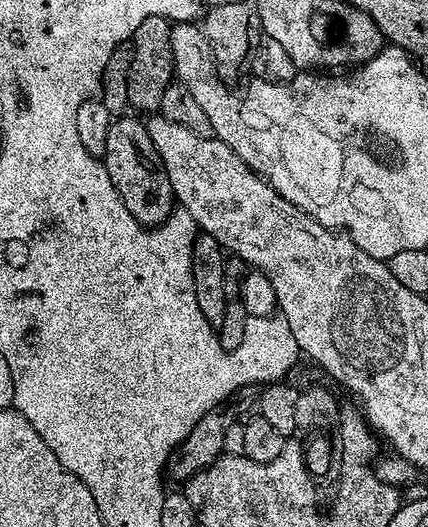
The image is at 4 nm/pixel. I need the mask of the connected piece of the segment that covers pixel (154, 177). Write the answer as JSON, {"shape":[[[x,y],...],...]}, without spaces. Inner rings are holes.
{"shape":[[[117,117],[110,124],[102,161],[114,188],[122,196],[126,208],[130,208],[130,216],[142,226],[161,226],[174,209],[172,185],[154,148],[154,140],[150,140],[147,125],[139,117],[128,117]]]}

